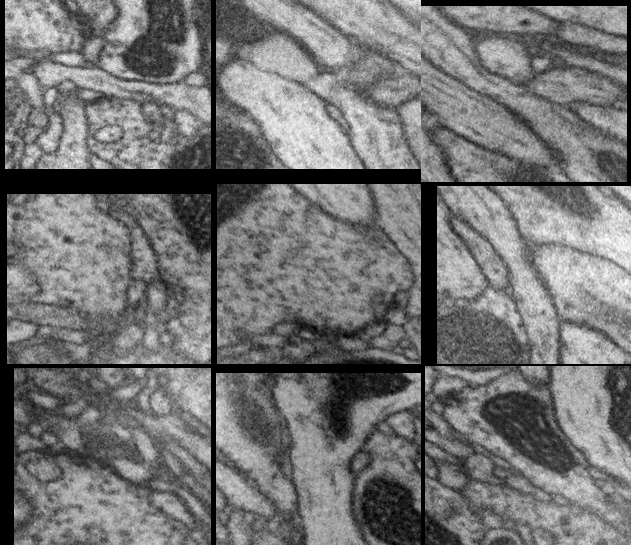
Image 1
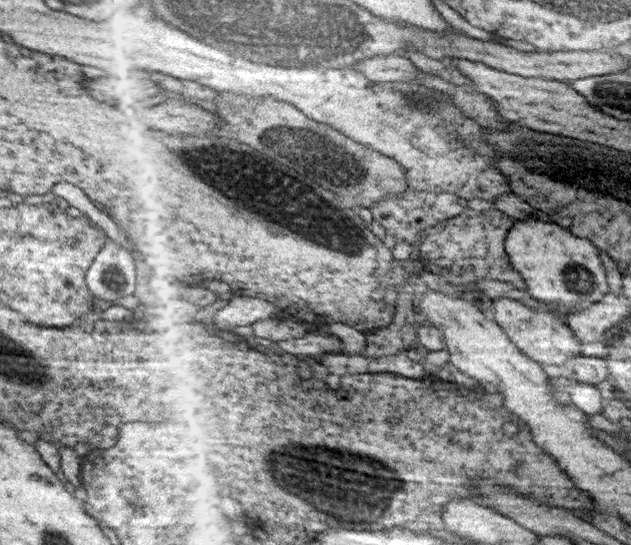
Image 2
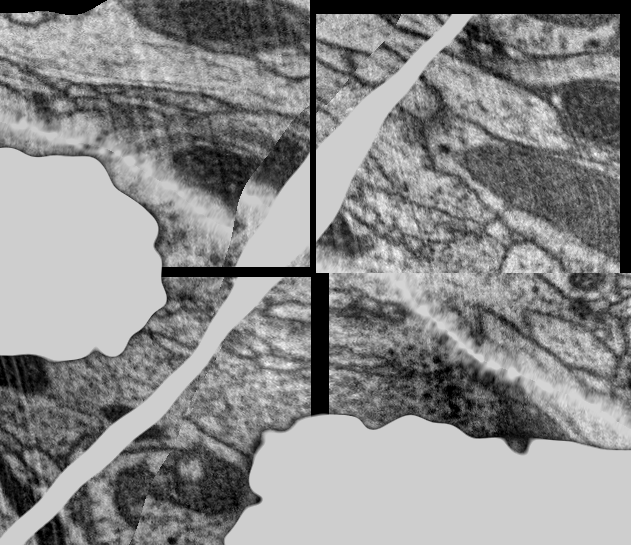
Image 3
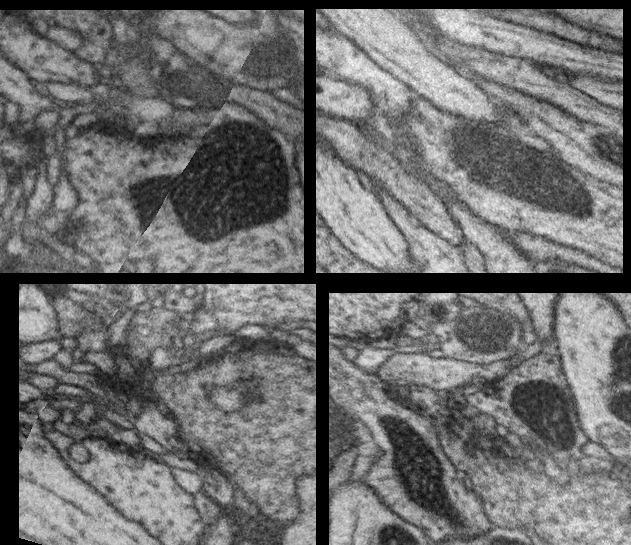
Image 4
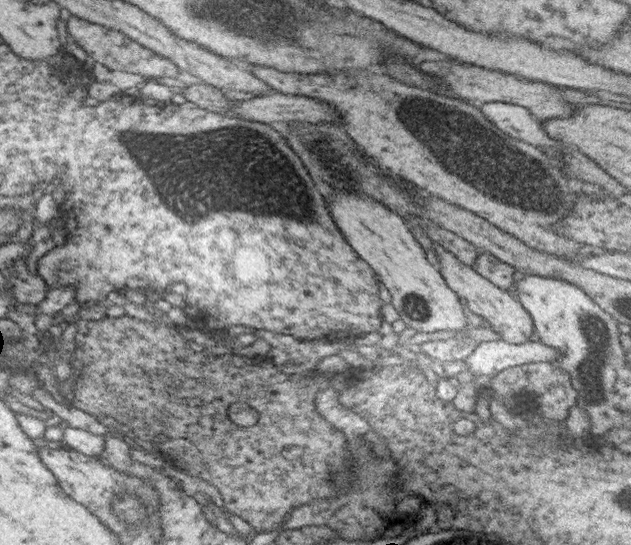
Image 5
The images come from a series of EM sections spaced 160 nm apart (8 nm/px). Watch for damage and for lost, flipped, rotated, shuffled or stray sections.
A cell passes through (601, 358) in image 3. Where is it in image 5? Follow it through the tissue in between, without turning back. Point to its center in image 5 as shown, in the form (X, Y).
(503, 314)

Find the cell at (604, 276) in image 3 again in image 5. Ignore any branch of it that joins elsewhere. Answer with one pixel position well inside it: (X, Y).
(564, 318)

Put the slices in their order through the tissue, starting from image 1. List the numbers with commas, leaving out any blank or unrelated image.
1, 4, 5, 2, 3

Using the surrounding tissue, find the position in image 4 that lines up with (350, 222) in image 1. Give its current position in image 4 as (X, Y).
(346, 223)

